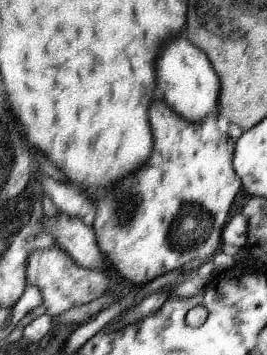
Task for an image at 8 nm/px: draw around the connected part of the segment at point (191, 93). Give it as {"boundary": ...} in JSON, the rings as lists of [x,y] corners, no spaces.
{"boundary":[[[174,38],[162,50],[162,66],[158,58],[158,90],[166,98],[166,104],[188,122],[202,122],[206,116],[218,116],[218,98],[221,82],[214,72],[206,53],[194,46],[187,38]]]}

